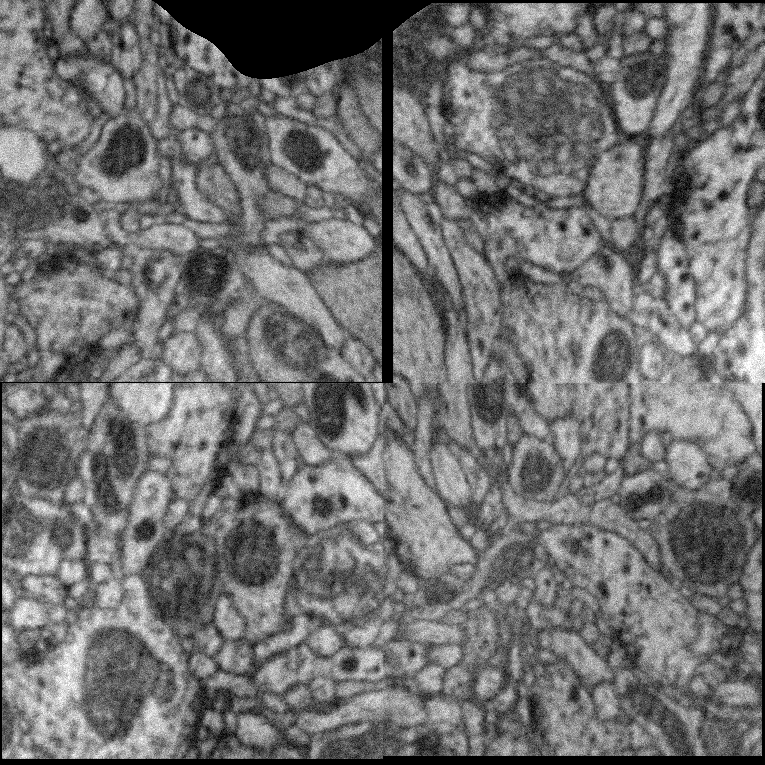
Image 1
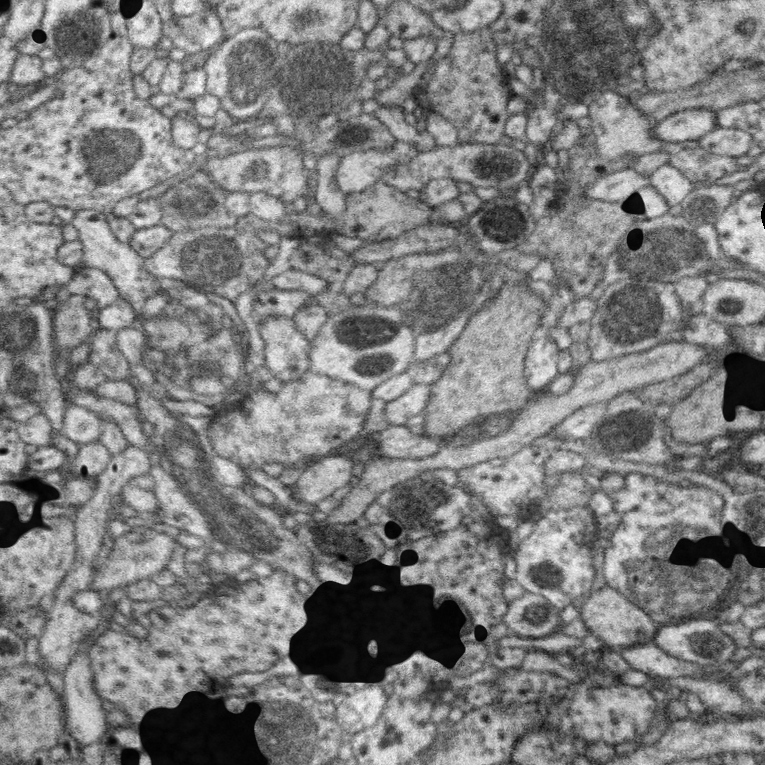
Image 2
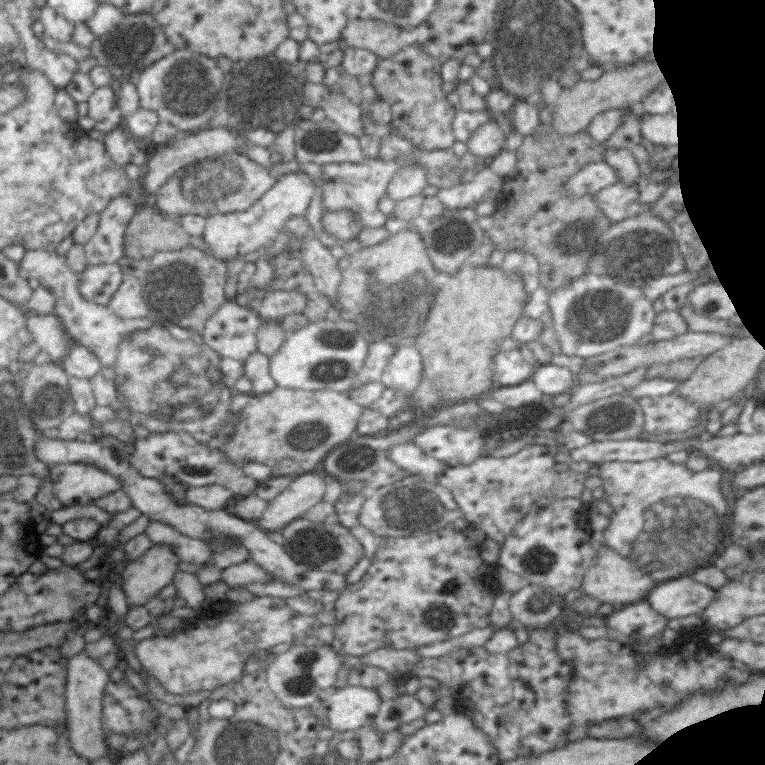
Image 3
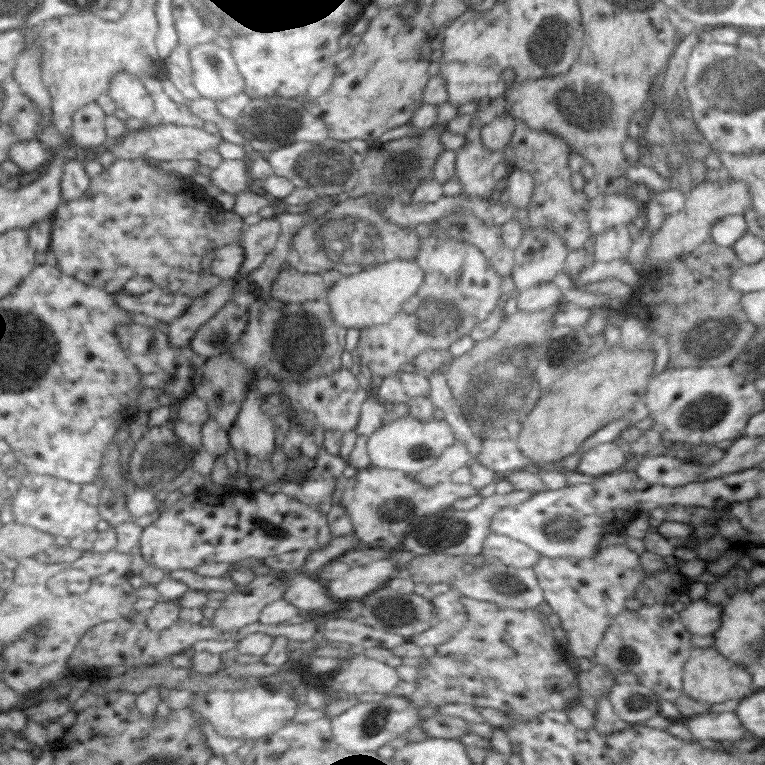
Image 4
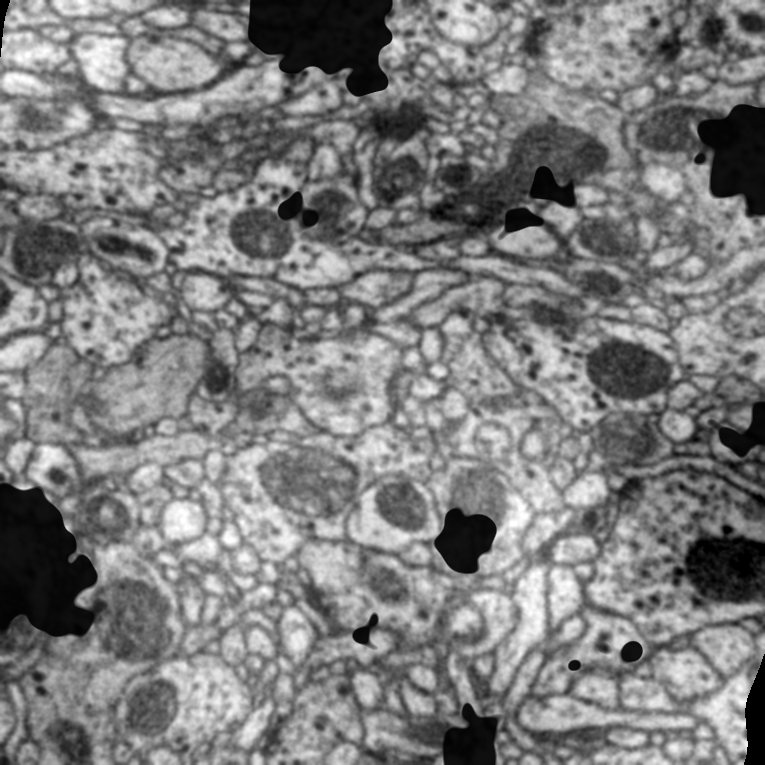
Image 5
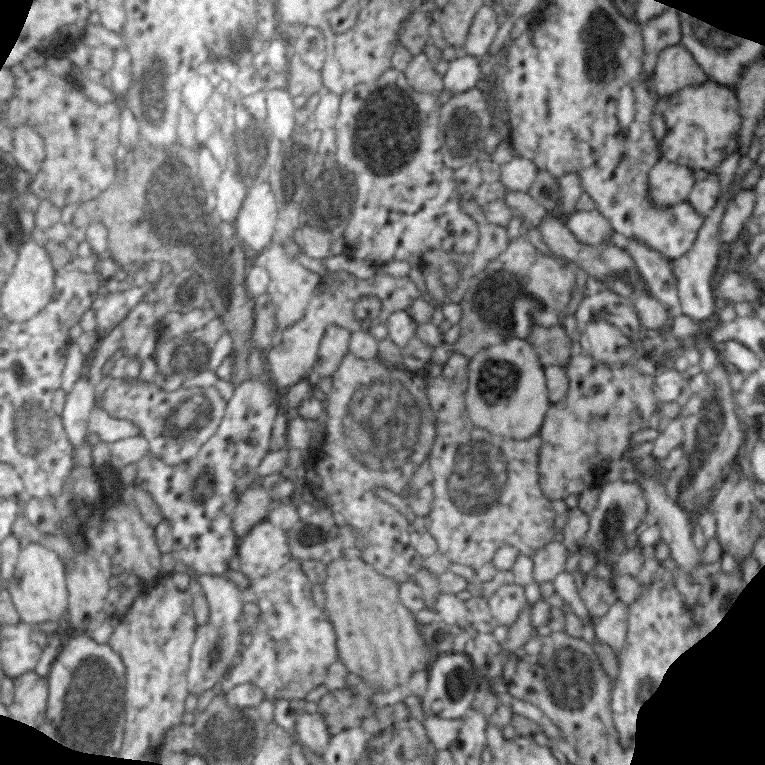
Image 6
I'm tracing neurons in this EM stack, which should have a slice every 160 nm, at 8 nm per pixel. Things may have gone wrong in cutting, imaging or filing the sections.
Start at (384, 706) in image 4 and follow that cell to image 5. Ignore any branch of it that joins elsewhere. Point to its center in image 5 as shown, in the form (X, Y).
(510, 78)

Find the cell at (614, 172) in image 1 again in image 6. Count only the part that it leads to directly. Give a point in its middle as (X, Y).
(37, 592)

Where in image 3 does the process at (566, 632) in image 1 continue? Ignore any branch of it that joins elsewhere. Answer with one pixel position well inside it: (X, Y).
(142, 581)

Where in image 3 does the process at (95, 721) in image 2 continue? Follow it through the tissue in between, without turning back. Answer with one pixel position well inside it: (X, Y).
(88, 682)

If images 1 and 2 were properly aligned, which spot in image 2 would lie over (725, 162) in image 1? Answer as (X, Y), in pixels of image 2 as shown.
(629, 726)

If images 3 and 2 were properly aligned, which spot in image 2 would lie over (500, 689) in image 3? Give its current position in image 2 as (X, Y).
(507, 697)

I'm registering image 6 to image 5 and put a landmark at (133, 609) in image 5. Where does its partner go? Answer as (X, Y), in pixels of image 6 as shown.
(564, 671)

